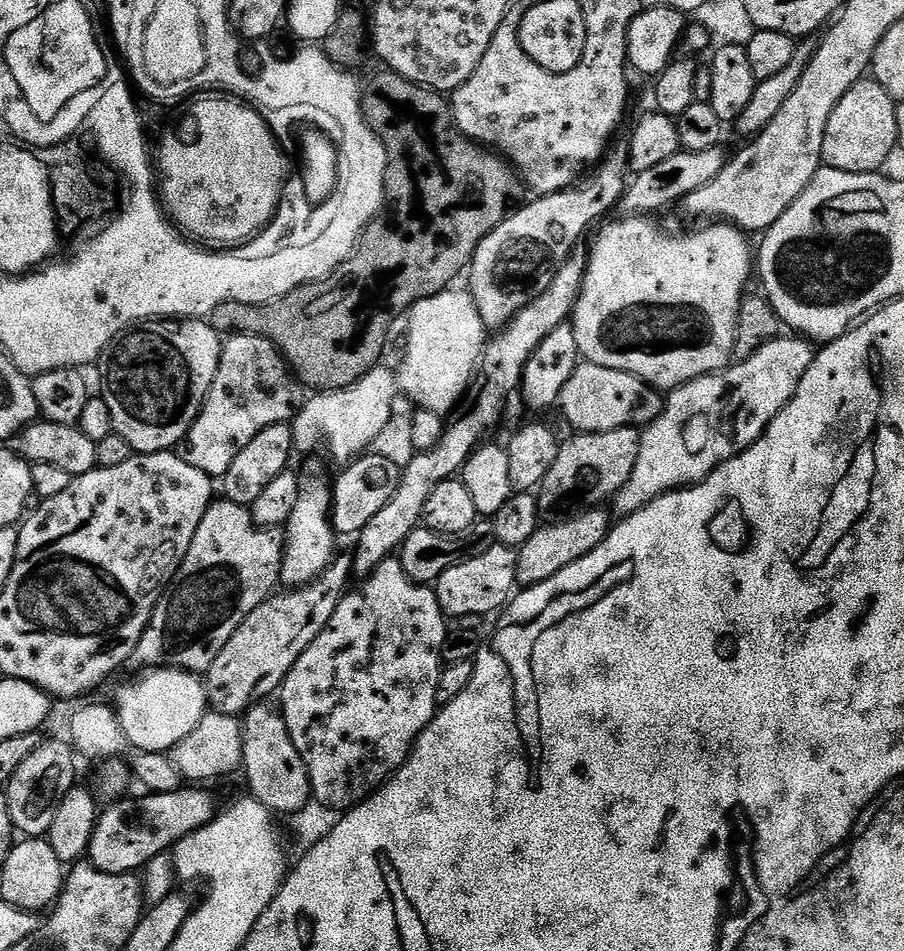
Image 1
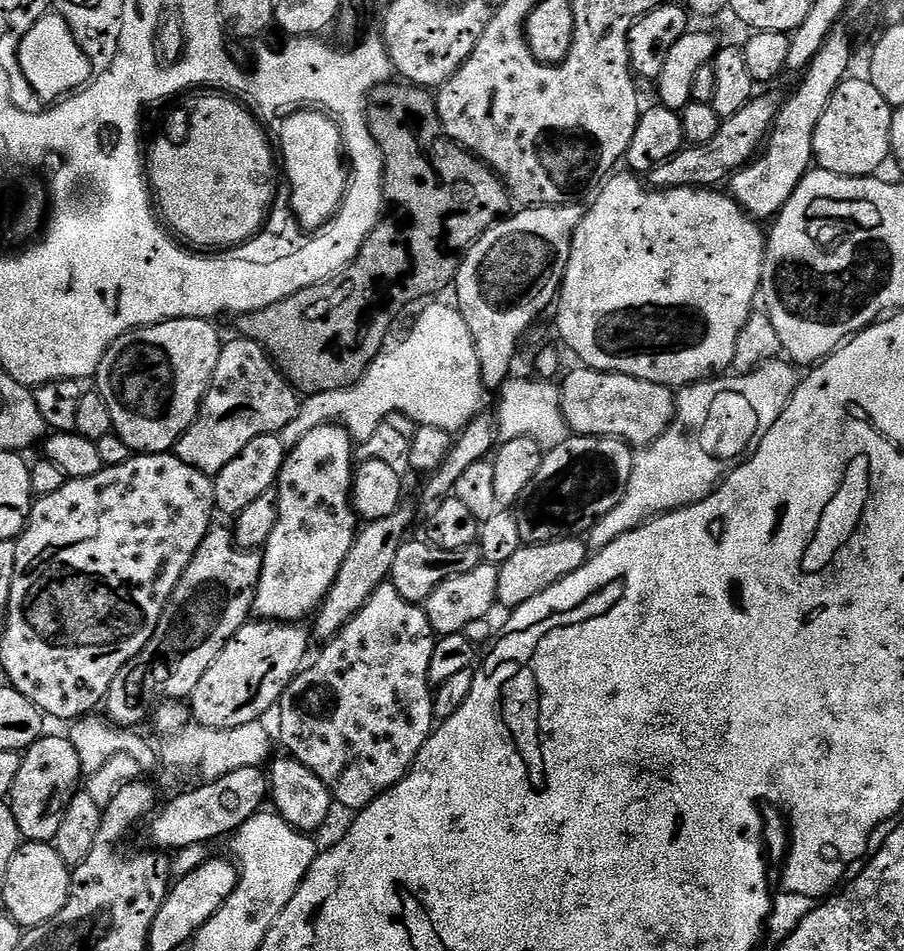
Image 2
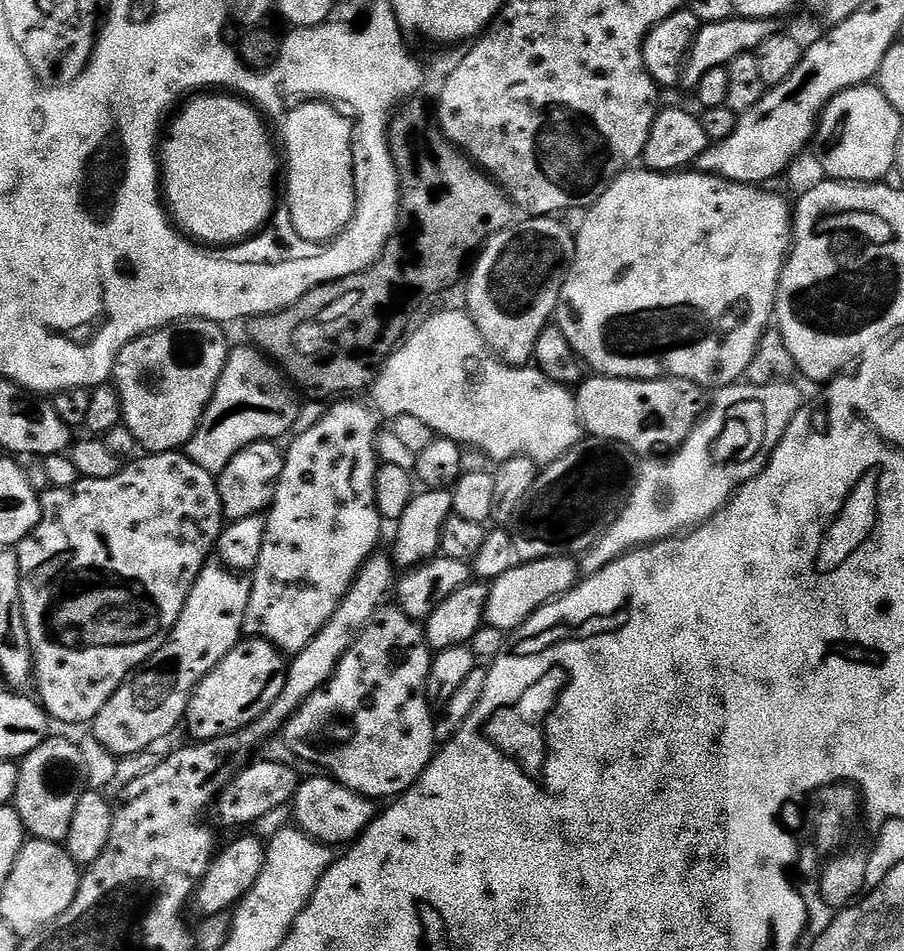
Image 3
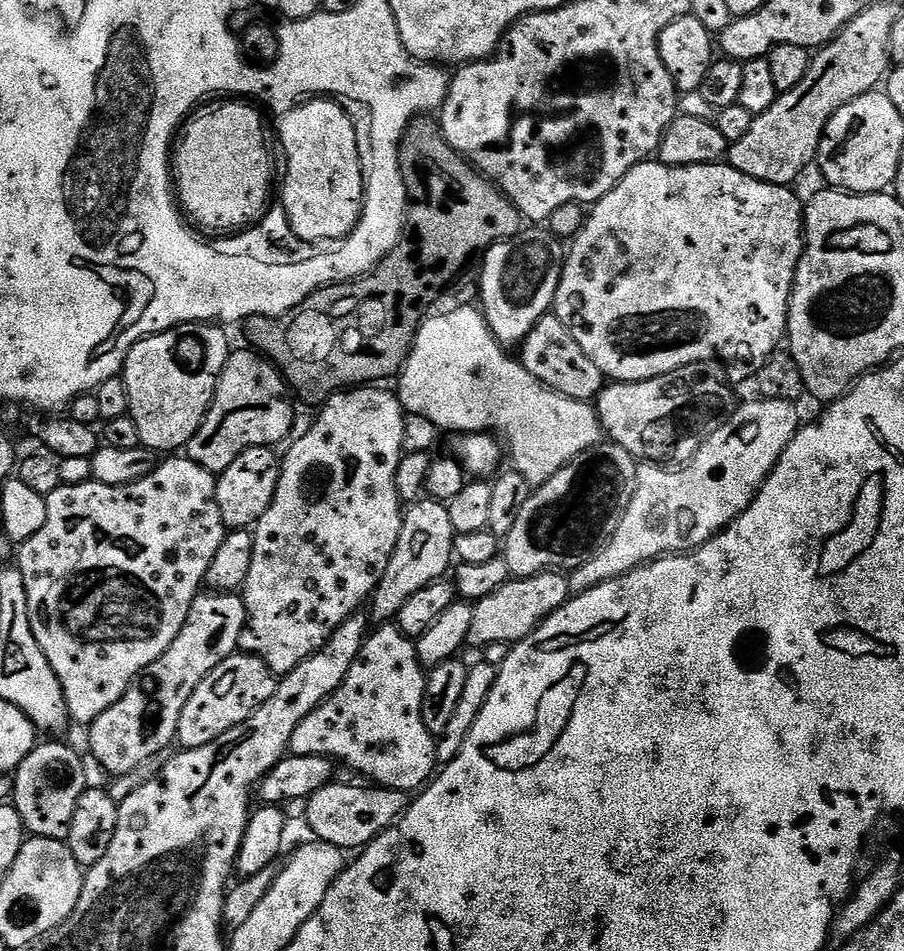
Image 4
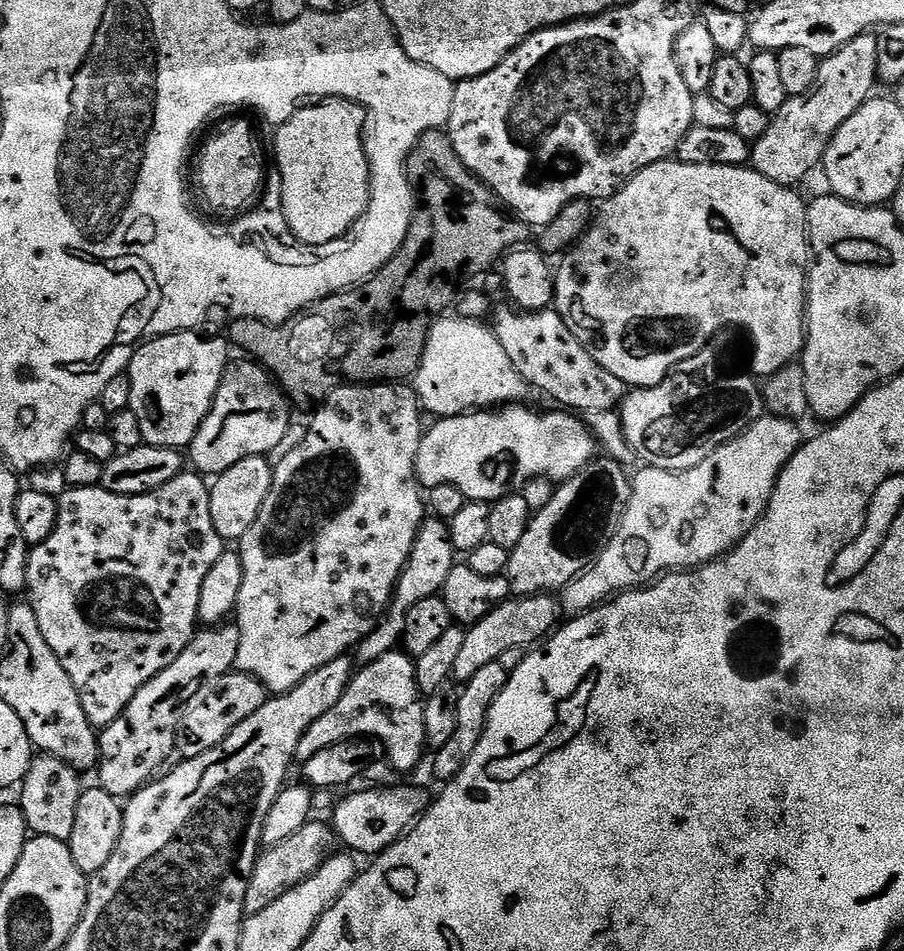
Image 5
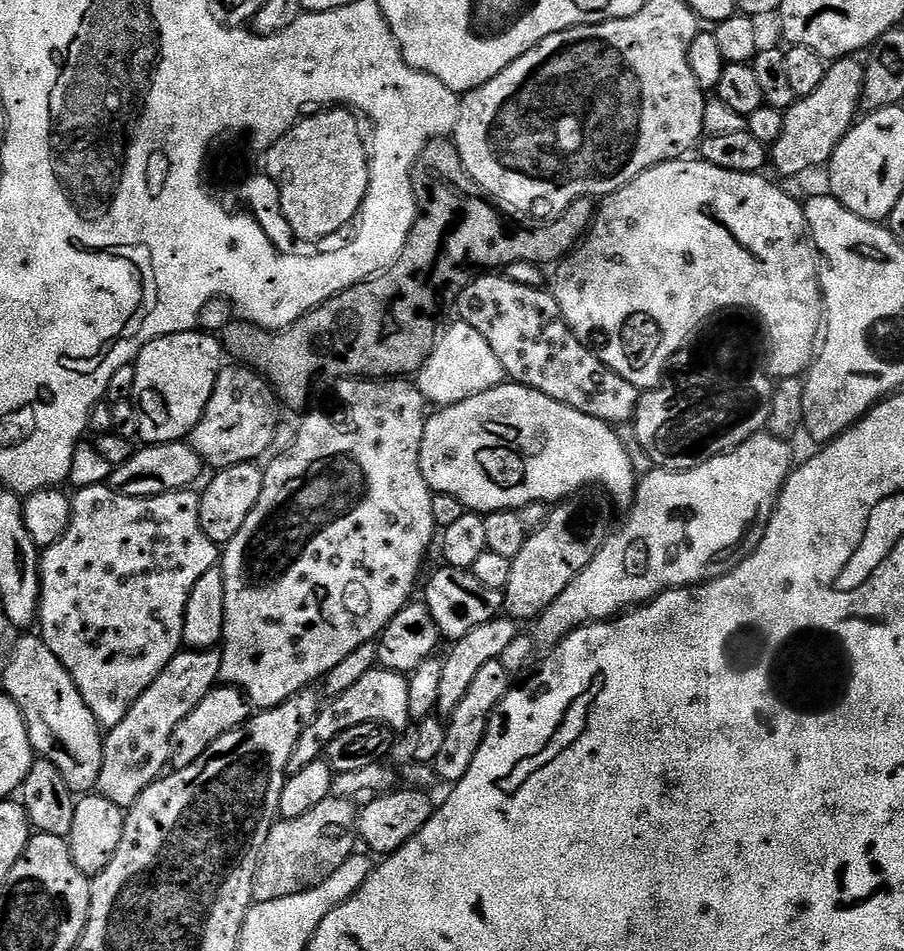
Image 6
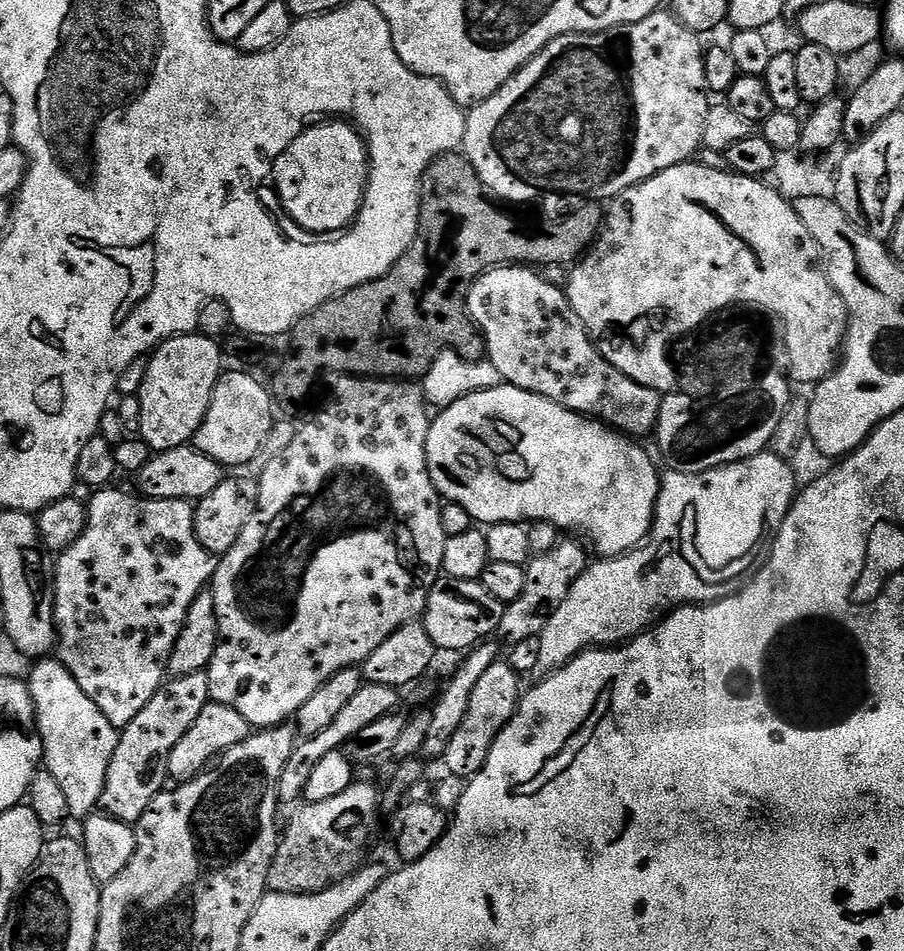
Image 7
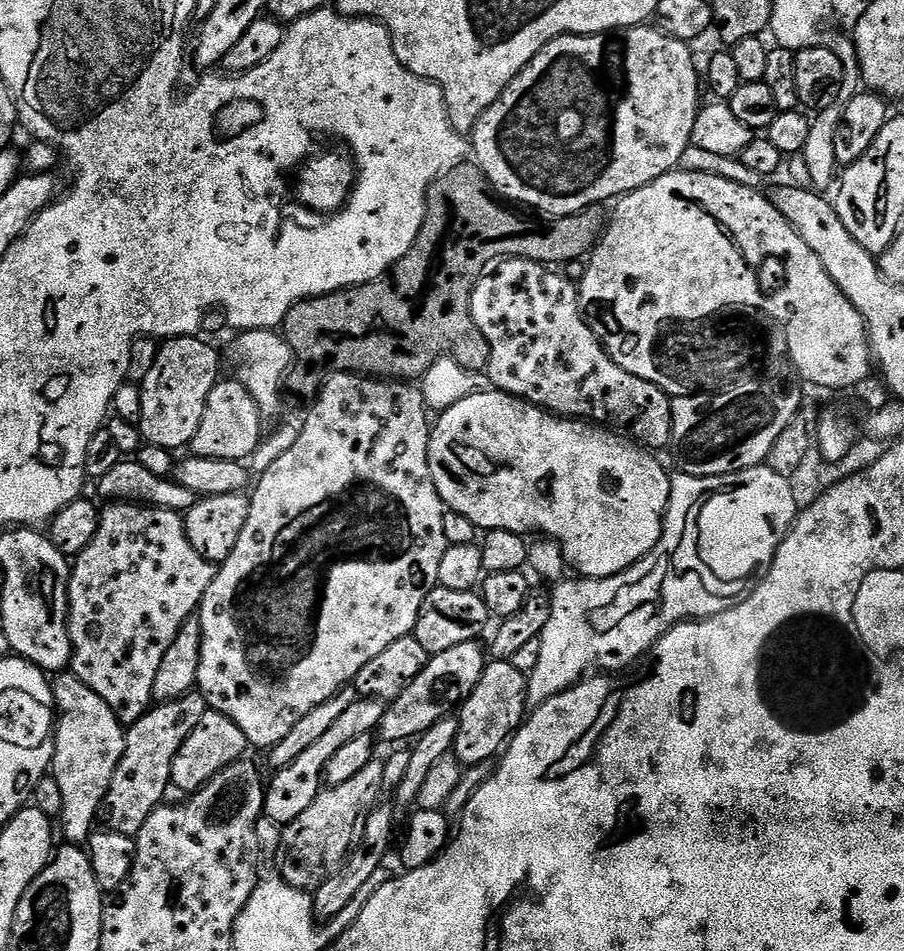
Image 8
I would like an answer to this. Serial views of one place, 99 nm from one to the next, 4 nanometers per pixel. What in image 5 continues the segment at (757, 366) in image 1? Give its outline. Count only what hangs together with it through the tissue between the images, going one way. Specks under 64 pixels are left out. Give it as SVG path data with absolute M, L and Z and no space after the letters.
M761 415L760 419L753 420L752 424L739 436L735 436L733 440L727 440L720 448L715 448L708 455L702 456L690 470L682 470L681 472L667 472L661 468L644 466L631 477L632 493L628 499L628 504L624 508L624 513L620 519L619 525L615 532L611 533L610 539L599 549L598 555L593 559L591 565L584 569L567 588L563 589L564 604L562 600L562 608L568 611L568 614L578 614L587 611L589 608L595 607L596 604L606 600L613 594L619 594L630 588L638 588L647 585L649 582L677 570L691 570L699 568L701 564L708 564L712 560L718 559L726 552L732 551L733 546L741 540L760 520L760 515L768 508L768 503L772 497L772 491L776 485L776 479L779 478L780 472L784 468L788 460L796 453L802 443L802 435L800 436L801 425L794 420L787 420L781 416Z

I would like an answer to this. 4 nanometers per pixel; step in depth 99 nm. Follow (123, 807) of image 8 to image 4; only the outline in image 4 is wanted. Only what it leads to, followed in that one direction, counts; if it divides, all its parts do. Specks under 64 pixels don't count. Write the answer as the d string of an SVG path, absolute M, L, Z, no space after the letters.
M208 590L197 596L190 606L186 626L182 626L178 638L170 642L166 654L140 673L126 694L87 729L88 748L93 758L106 771L124 776L154 759L159 752L167 753L176 738L182 706L186 706L198 682L239 649L240 636L247 623L243 595Z

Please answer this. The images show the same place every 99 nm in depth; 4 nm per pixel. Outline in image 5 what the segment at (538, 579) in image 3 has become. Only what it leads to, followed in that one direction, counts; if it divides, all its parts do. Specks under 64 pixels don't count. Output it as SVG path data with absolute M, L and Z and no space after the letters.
M535 594L532 596L517 596L502 600L493 606L480 620L471 625L461 635L460 645L458 646L458 658L454 658L454 666L452 667L451 679L456 682L469 680L482 668L490 662L504 658L511 648L520 648L523 644L527 646L535 645L537 642L543 641L557 627L556 608L558 612L558 604L552 601L553 597L548 594Z

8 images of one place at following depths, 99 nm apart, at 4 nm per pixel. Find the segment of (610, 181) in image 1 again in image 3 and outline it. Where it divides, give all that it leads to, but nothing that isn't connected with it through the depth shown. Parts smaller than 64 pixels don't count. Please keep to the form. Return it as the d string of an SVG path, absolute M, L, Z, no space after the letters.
M533 216L520 218L488 237L488 241L479 249L475 257L476 265L467 273L468 289L464 296L468 299L466 311L469 318L478 327L483 342L495 358L512 368L527 367L536 351L541 332L556 315L560 301L560 291L564 278L568 275L568 266L572 258L574 236L556 216Z

